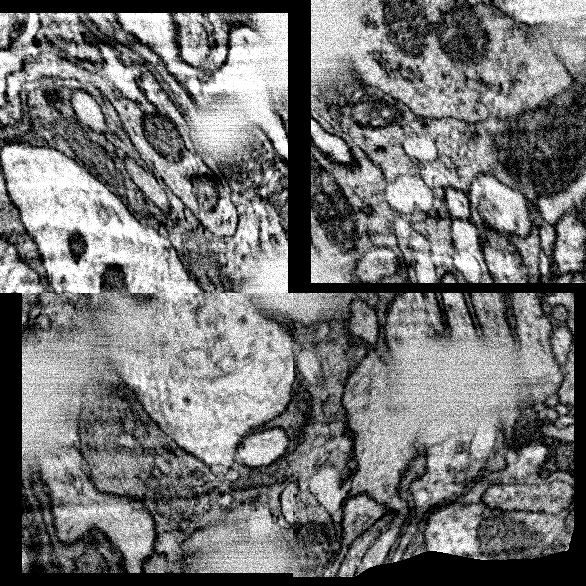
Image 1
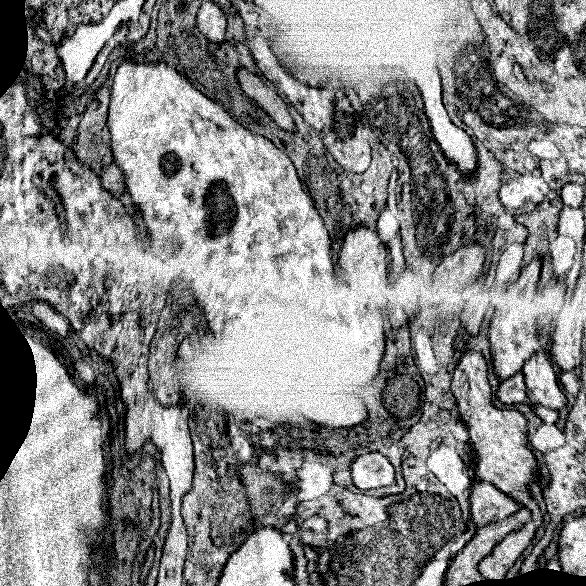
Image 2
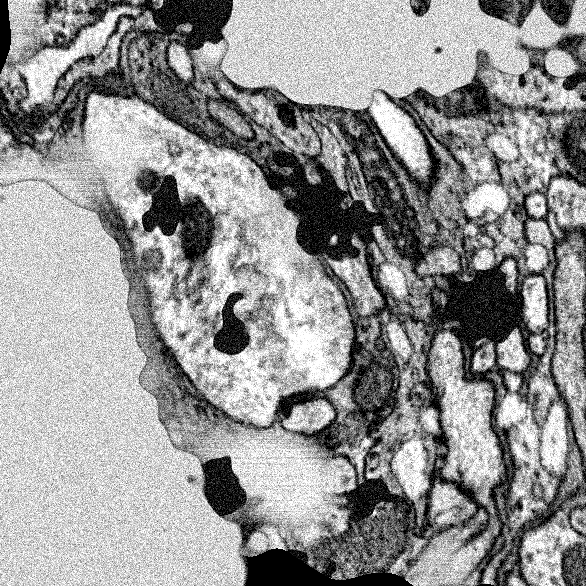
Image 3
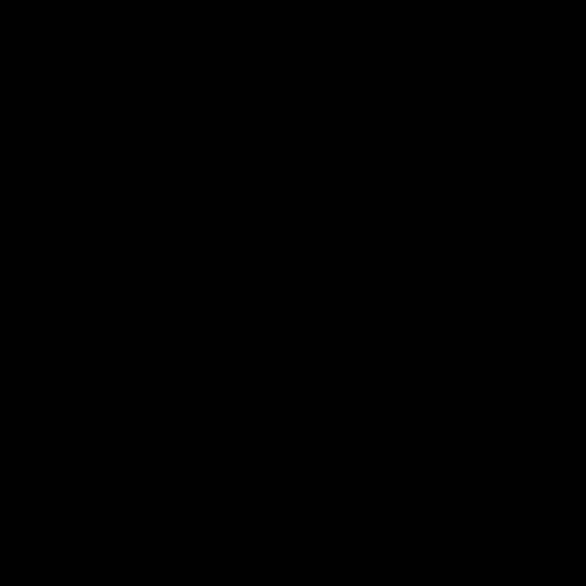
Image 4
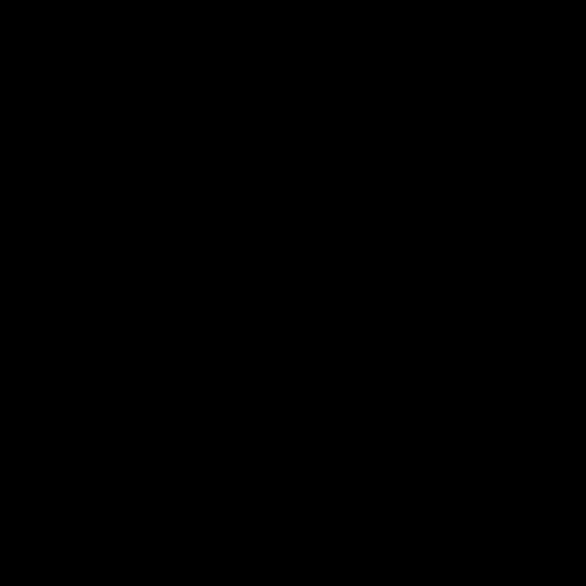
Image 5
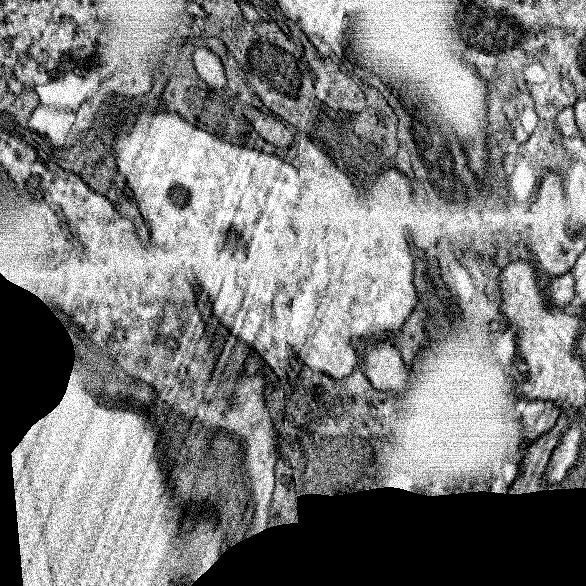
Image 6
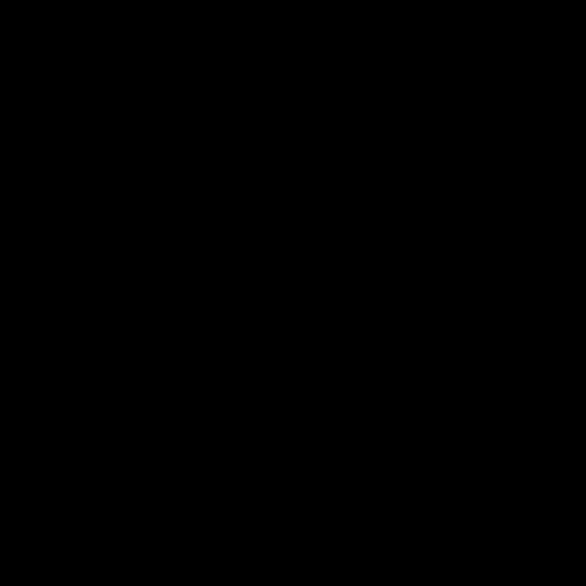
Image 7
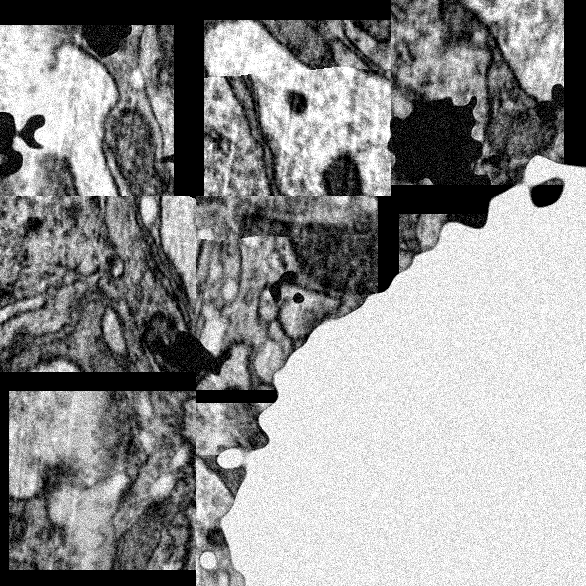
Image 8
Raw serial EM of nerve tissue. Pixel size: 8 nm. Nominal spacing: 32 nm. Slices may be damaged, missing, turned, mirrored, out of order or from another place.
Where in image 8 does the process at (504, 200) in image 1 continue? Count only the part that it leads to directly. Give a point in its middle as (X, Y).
(303, 310)

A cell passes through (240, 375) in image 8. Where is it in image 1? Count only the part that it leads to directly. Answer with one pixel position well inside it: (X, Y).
(416, 330)

